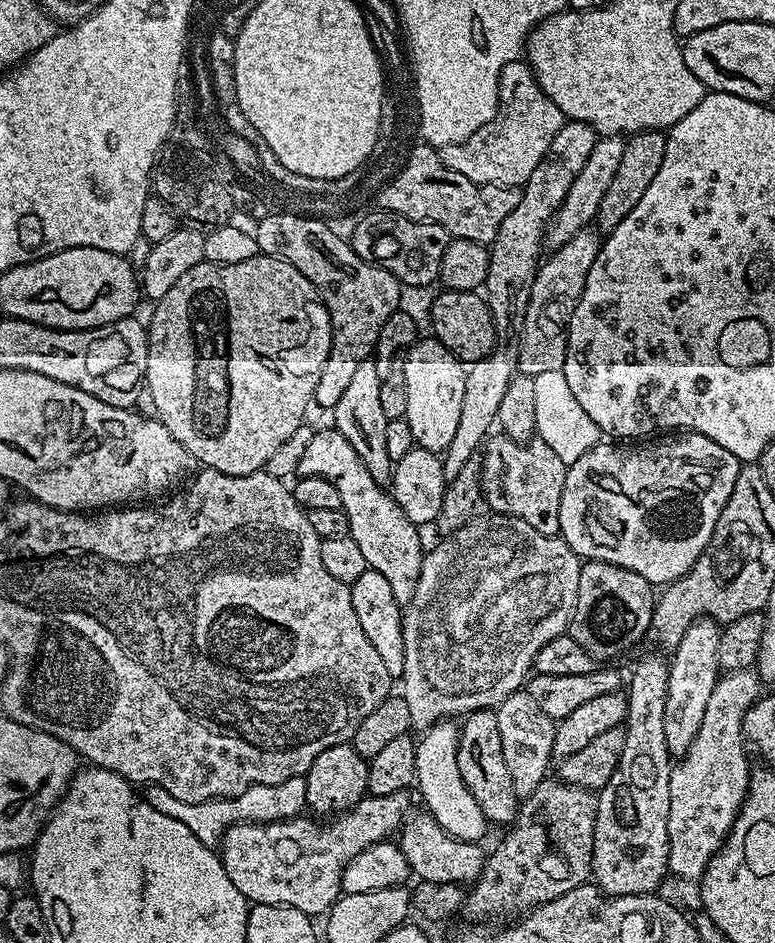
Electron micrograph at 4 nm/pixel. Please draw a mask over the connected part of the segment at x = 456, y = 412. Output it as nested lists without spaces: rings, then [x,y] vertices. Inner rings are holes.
[[[434,338],[417,339],[403,357],[406,370],[406,414],[410,434],[416,439],[415,447],[443,454],[454,439],[458,418],[462,414],[462,394],[466,391],[466,365],[442,342]]]

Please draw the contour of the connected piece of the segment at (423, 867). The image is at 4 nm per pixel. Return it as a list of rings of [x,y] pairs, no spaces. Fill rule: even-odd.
[[[427,810],[414,812],[405,815],[398,832],[398,843],[402,854],[406,854],[411,875],[420,880],[454,882],[461,886],[479,880],[481,872],[484,871],[485,849],[480,849],[482,847],[479,843],[452,837]]]

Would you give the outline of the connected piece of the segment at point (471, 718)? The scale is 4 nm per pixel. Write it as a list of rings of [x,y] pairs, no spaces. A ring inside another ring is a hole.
[[[479,708],[477,712],[467,713],[459,725],[459,731],[460,746],[457,750],[457,758],[462,780],[478,802],[478,806],[482,808],[482,814],[485,815],[489,825],[511,825],[518,811],[518,797],[514,790],[514,782],[510,778],[510,770],[506,766],[506,758],[502,754],[502,734],[498,734],[498,718],[495,711],[491,708]]]

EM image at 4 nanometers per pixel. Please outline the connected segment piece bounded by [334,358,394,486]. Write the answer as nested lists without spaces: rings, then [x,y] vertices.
[[[366,359],[362,362],[362,366],[358,366],[358,371],[353,375],[342,398],[338,398],[336,403],[334,426],[342,434],[342,438],[346,438],[350,446],[354,446],[366,470],[370,470],[370,478],[374,478],[374,482],[388,486],[392,482],[394,462],[386,450],[388,419],[386,414],[382,414],[382,401],[378,390],[381,375],[382,369],[376,365],[375,359]]]

